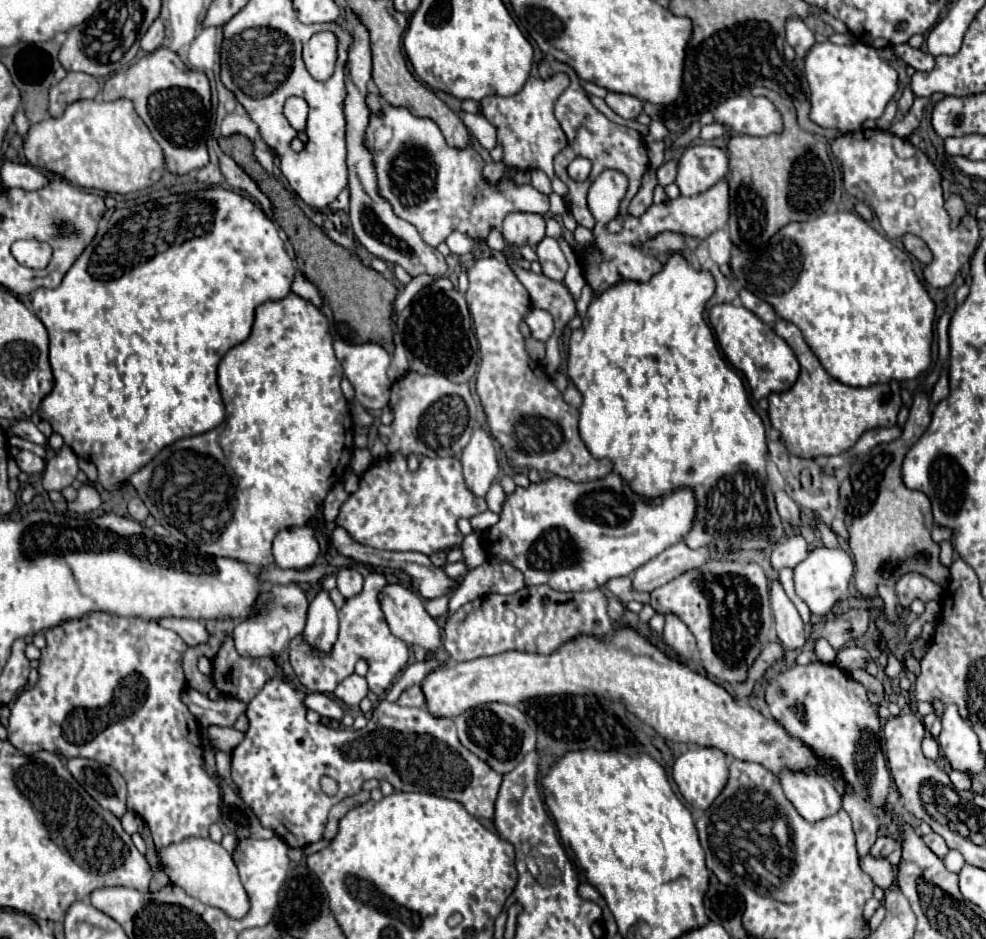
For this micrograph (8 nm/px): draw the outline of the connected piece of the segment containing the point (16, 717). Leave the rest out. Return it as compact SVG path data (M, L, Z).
M90 613L82 619L72 619L66 623L60 623L58 627L48 629L46 633L46 647L42 649L42 657L40 657L40 681L36 683L36 687L26 689L18 695L12 713L10 713L10 723L8 723L8 741L20 749L22 753L36 753L40 749L46 751L54 751L62 757L88 757L88 759L96 759L102 761L110 767L114 767L126 781L128 785L128 809L132 809L136 815L140 815L144 819L144 823L148 825L154 845L156 849L164 849L172 843L180 843L188 837L210 837L210 825L220 821L220 803L222 803L222 791L220 785L214 777L210 777L204 769L204 747L202 747L202 735L200 735L200 725L196 723L196 719L192 717L192 713L188 711L188 707L182 701L182 693L186 687L186 677L184 677L184 669L182 669L182 655L188 649L186 643L170 629L164 629L158 621L146 621L140 617L110 617L106 613Z

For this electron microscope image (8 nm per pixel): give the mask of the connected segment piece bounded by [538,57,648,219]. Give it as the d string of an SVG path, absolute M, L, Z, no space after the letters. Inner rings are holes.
M542 59L538 63L538 75L542 79L548 79L550 75L558 73L558 71L564 71L568 73L570 77L570 85L566 89L566 93L560 95L560 99L554 103L554 117L558 119L562 131L566 133L568 137L568 145L554 157L554 171L556 171L556 177L562 179L566 185L568 185L568 193L564 195L564 203L566 207L572 211L572 215L578 219L578 209L588 209L588 203L586 203L586 195L588 195L588 189L592 185L592 181L606 169L614 169L614 171L620 171L628 177L628 191L624 195L624 199L620 201L620 209L626 209L630 199L636 195L636 191L640 189L640 181L642 181L642 175L646 173L648 169L648 155L646 155L646 147L644 147L644 141L642 141L642 135L630 127L624 127L624 125L618 125L618 123L612 123L610 119L606 119L588 99L586 91L582 89L580 85L580 77L576 77L576 71L570 67L570 65L564 65L556 59ZM574 157L588 157L592 161L592 169L594 169L594 175L590 175L586 181L582 183L576 183L572 181L568 175L566 175L566 167L568 163L574 159Z

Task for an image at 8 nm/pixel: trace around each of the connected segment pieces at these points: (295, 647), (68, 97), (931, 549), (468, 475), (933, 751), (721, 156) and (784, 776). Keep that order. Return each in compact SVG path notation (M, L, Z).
M368 573L364 579L362 593L352 597L352 599L346 599L346 603L338 611L338 641L336 641L330 655L320 657L318 651L310 649L304 643L302 635L292 639L290 665L296 671L300 683L308 691L332 693L342 679L346 679L348 675L354 673L354 665L360 657L364 657L370 665L370 669L366 673L366 681L369 690L374 691L376 695L384 695L390 689L390 685L394 683L394 679L398 677L398 673L402 673L402 669L406 667L406 661L408 661L408 645L404 641L400 641L398 637L394 637L392 631L388 629L388 623L386 623L384 613L382 613L380 603L378 603L378 593L382 591L384 585L386 585L386 577L382 573Z
M70 71L62 81L50 89L50 115L60 117L62 111L78 99L94 99L98 95L98 81L88 73Z
M924 393L914 397L910 417L902 435L896 441L876 445L868 453L862 453L850 467L852 495L846 507L846 529L850 533L850 549L854 555L856 571L854 583L864 597L876 597L878 585L894 587L904 573L930 573L930 579L946 585L950 571L940 565L940 545L930 539L932 509L922 491L912 491L902 483L900 467L908 447L912 447L930 425L930 403Z
M474 429L470 443L462 451L462 469L468 489L476 495L486 495L500 473L494 439L486 429Z
M930 731L926 733L926 737L924 737L924 741L922 741L922 751L924 751L924 755L928 757L928 759L938 759L938 755L940 755L940 747L938 747L938 743L936 743L936 739L930 735Z
M714 145L686 147L678 159L676 185L682 195L698 195L718 183L726 173L728 153Z
M782 771L780 783L800 817L810 823L832 817L832 813L838 813L842 809L842 793L832 781L820 775Z

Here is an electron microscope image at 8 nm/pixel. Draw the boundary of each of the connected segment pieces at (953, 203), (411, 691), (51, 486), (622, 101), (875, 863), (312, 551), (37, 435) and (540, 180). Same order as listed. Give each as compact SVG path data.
M952 193L952 195L950 195L950 199L944 203L944 209L948 211L948 215L950 215L950 219L952 219L952 221L950 221L952 227L956 227L956 225L960 223L960 219L964 217L964 213L968 211L964 197L958 195L958 193Z
M412 685L406 691L402 691L396 703L404 705L404 707L422 707L422 709L426 709L426 701L424 701L424 693L422 693L420 685Z
M62 447L48 463L42 477L42 485L46 491L62 491L68 487L78 473L78 459L70 447Z
M608 93L606 99L608 107L616 111L624 119L636 119L642 113L642 101L632 97L632 95L622 95L622 93Z
M866 855L864 859L860 859L860 867L882 889L888 889L894 883L894 869L886 859L874 859L874 857Z
M312 525L282 529L272 547L276 565L280 569L308 569L320 553L316 531Z
M18 421L12 429L8 429L8 435L20 435L32 443L38 443L38 445L46 445L46 437L44 433L32 423L32 421Z
M530 171L532 175L532 187L538 189L540 193L552 193L552 187L550 187L550 179L542 173L542 171Z

